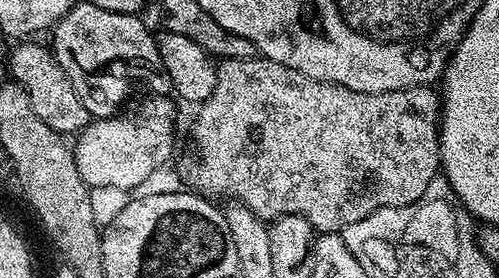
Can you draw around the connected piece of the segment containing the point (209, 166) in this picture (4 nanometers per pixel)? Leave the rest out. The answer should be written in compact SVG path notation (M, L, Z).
M256 57L253 59L225 59L216 66L217 85L213 85L213 93L198 108L199 116L195 119L195 151L199 154L199 159L191 159L187 163L187 168L183 171L183 179L190 190L204 196L216 197L215 195L228 195L228 200L236 203L243 203L249 210L254 213L258 219L264 221L274 221L282 215L300 215L305 217L305 221L309 221L309 225L315 228L319 233L342 233L349 225L353 225L353 221L361 221L365 217L369 217L369 213L373 213L382 207L400 207L401 205L409 205L415 203L419 199L426 196L427 190L436 182L437 176L441 171L439 161L439 116L441 114L441 99L437 94L434 86L417 87L409 91L386 91L385 93L357 93L357 89L345 89L345 85L337 85L336 83L322 83L316 79L305 77L297 69L289 69L289 65L281 65L272 59Z

